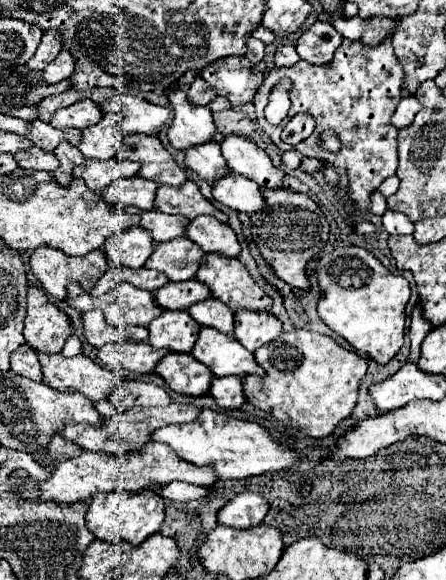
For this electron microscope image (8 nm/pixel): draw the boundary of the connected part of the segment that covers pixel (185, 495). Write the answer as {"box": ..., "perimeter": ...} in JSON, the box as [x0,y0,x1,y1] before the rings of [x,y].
{"box":[160,481,208,501],"perimeter":[[[172,481],[160,493],[162,493],[162,497],[166,497],[170,501],[194,501],[194,499],[206,497],[208,489],[198,487],[198,485],[190,485],[190,483],[184,483],[184,481]]]}

